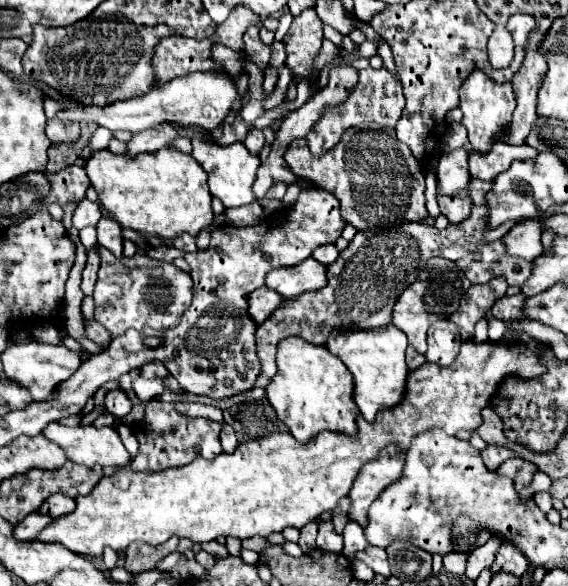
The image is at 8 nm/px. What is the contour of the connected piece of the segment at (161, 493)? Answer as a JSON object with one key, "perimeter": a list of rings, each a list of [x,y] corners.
{"perimeter":[[[463,342],[461,352],[451,366],[443,368],[427,362],[425,366],[411,370],[407,380],[407,396],[401,402],[401,406],[381,410],[373,424],[367,424],[363,418],[359,418],[359,436],[355,438],[333,432],[321,432],[309,444],[299,444],[289,432],[275,432],[261,440],[249,440],[245,444],[239,444],[233,454],[221,452],[211,462],[205,458],[197,458],[187,466],[167,468],[163,472],[133,472],[121,468],[113,476],[101,478],[101,482],[93,488],[89,496],[77,496],[77,508],[71,514],[53,520],[35,536],[35,540],[57,542],[75,554],[95,558],[103,554],[105,546],[111,546],[113,550],[125,550],[131,542],[145,542],[157,546],[167,542],[171,536],[189,538],[191,542],[209,542],[219,536],[237,536],[243,540],[255,534],[269,536],[273,532],[283,532],[287,526],[303,528],[305,524],[313,522],[319,514],[333,510],[337,502],[349,494],[351,482],[355,480],[359,468],[365,462],[375,460],[387,444],[399,444],[401,448],[409,448],[411,440],[417,434],[433,428],[439,428],[451,436],[455,436],[459,430],[471,432],[481,426],[479,412],[481,408],[489,406],[489,400],[497,394],[497,386],[505,376],[515,374],[519,378],[535,378],[543,372],[545,368],[537,364],[537,354],[521,344],[503,348],[493,346],[491,342]]]}

